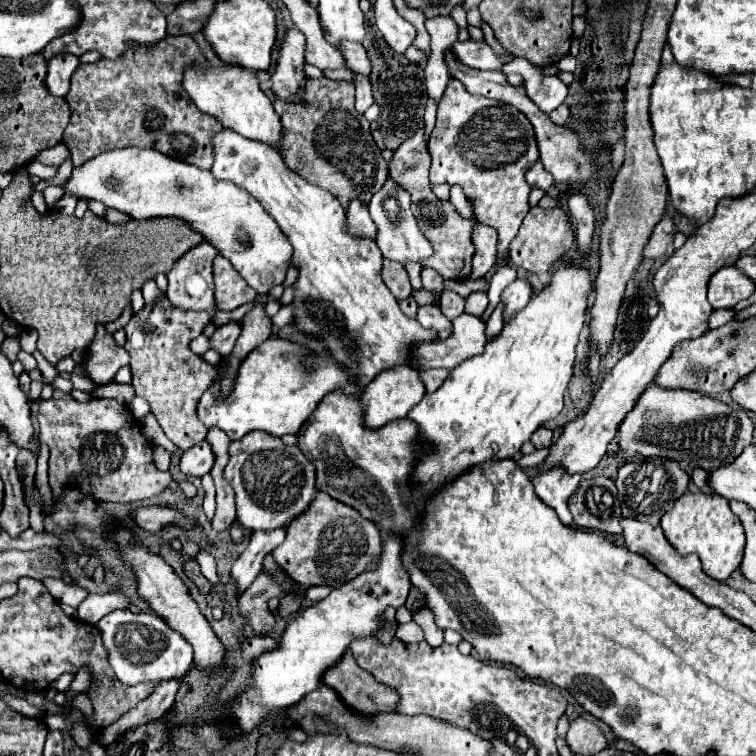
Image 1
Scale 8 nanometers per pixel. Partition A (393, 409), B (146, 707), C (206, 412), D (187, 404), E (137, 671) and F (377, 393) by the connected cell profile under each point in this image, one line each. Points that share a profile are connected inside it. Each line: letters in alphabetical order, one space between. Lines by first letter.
A F
B
C
D
E

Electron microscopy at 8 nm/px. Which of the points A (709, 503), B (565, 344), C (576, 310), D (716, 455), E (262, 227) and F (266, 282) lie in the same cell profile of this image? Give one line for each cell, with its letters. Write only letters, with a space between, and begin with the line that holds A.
A
B C
D
E F

